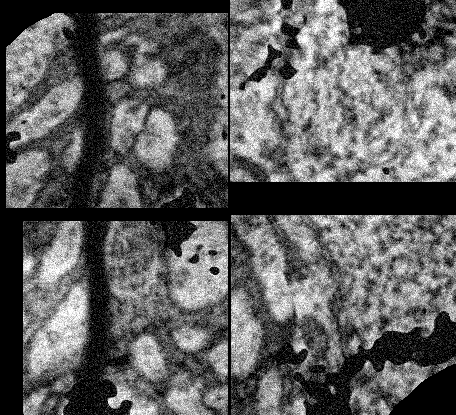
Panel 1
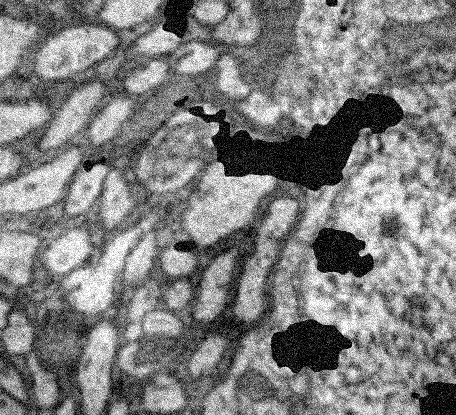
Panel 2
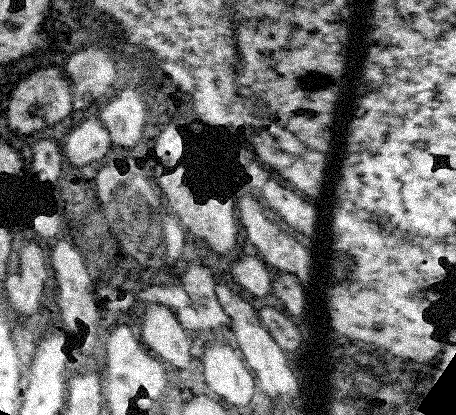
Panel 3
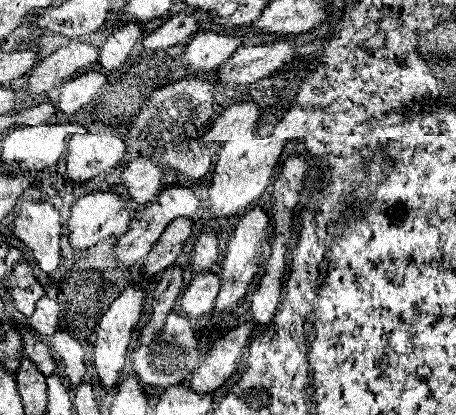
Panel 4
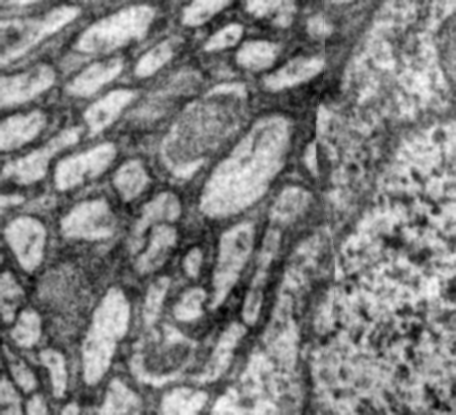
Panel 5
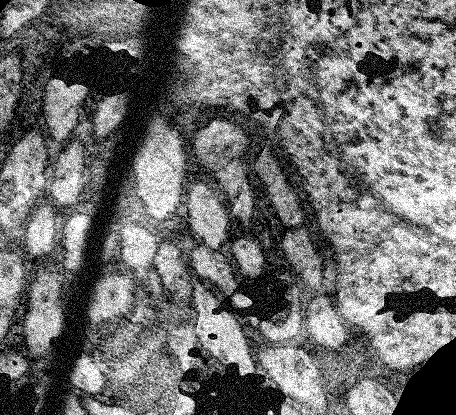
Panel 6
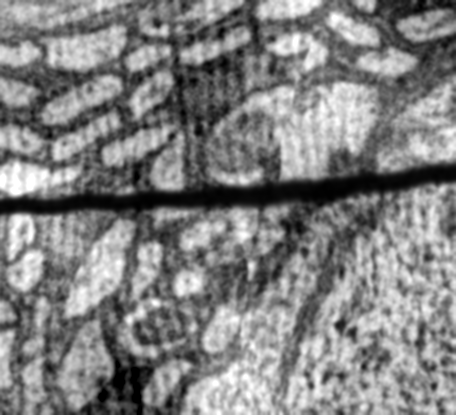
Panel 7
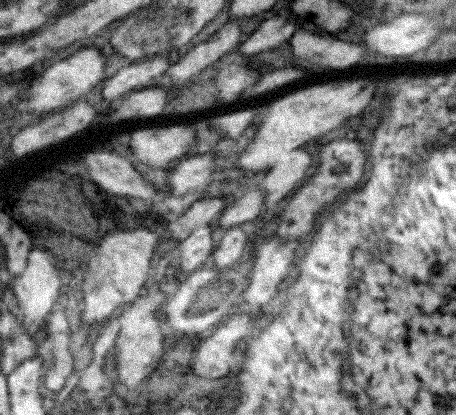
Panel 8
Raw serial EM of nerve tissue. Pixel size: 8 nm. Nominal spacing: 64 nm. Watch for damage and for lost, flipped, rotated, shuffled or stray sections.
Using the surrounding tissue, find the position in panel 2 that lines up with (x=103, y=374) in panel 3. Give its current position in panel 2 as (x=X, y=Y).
(x=42, y=160)

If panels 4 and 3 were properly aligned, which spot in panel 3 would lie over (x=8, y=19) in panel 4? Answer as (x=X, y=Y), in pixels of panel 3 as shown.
(x=3, y=317)

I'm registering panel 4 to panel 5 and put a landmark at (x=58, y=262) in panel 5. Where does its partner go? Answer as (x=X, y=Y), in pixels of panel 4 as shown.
(x=83, y=252)

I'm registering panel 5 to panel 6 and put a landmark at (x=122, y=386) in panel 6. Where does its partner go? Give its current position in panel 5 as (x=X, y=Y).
(x=47, y=274)

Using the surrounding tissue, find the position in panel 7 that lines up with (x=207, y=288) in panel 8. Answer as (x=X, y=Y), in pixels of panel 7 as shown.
(x=169, y=314)

